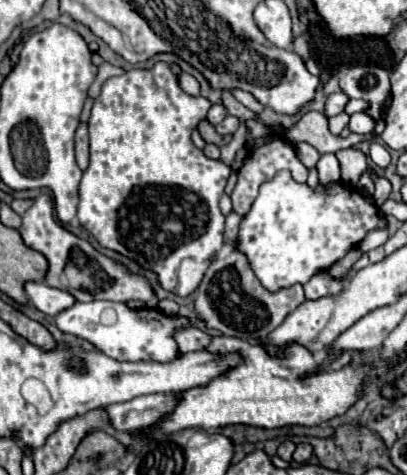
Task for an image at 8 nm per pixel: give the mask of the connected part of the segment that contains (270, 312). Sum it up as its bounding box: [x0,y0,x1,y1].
[195,250,305,340]

